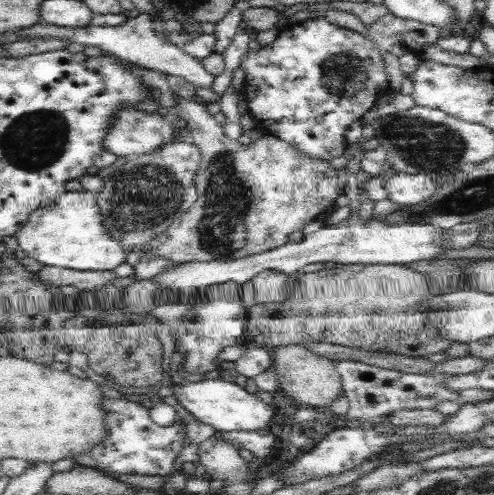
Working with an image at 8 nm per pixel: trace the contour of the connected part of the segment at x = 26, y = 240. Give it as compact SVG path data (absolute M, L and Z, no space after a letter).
M66 191L52 206L34 210L13 234L25 256L46 266L78 271L111 271L124 262L126 250L105 232L102 215L96 207L95 194Z

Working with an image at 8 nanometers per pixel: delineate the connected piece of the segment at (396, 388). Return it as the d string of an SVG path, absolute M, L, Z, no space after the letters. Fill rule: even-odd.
M338 361L336 371L341 376L341 388L349 399L348 426L359 427L359 422L384 423L389 412L405 408L433 408L443 400L457 400L457 392L448 392L439 382L440 376L422 376L416 373L384 369L358 361Z

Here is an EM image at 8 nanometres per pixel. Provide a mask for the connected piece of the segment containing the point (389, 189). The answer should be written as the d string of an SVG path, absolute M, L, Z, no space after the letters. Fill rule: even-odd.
M388 167L381 172L382 187L386 199L393 205L416 206L426 202L437 193L437 184L424 174L389 172Z

